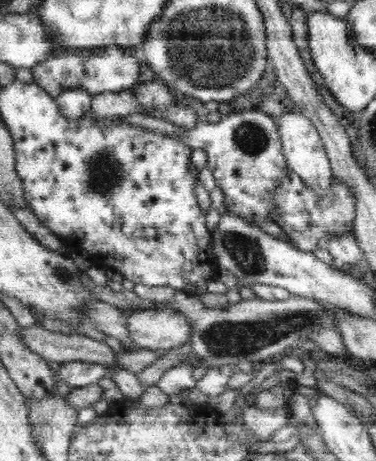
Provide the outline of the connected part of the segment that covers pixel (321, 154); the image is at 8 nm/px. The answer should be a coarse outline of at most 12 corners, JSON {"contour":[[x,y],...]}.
{"contour":[[305,113],[278,119],[288,169],[327,194],[332,167]]}

